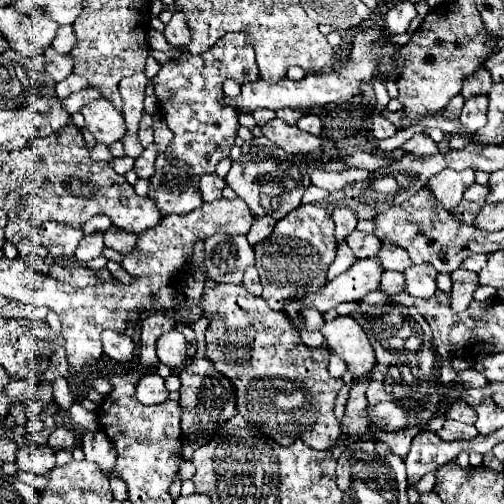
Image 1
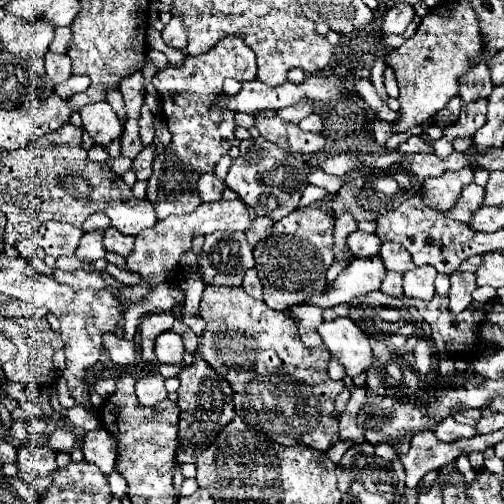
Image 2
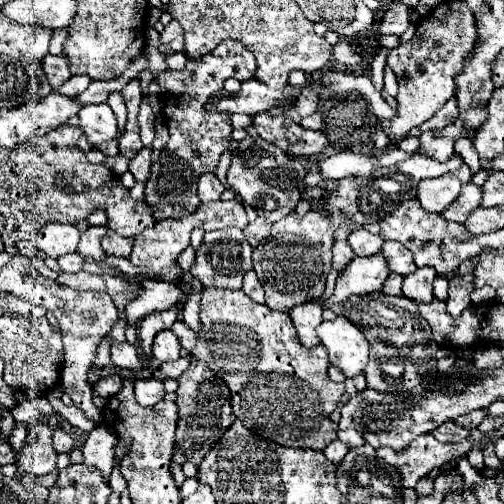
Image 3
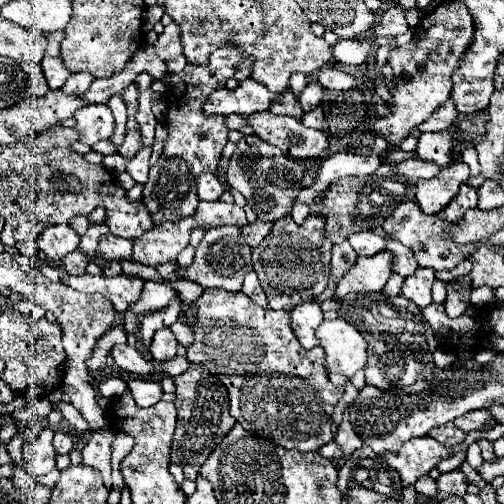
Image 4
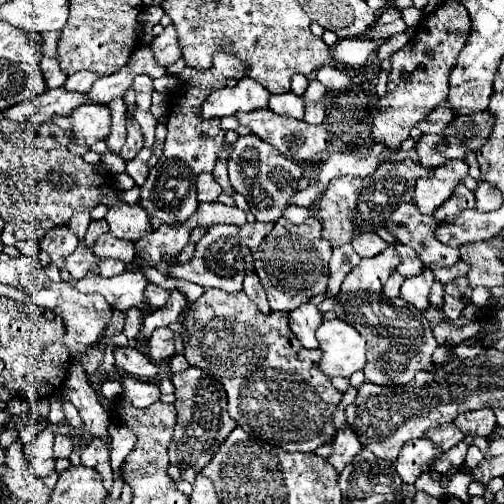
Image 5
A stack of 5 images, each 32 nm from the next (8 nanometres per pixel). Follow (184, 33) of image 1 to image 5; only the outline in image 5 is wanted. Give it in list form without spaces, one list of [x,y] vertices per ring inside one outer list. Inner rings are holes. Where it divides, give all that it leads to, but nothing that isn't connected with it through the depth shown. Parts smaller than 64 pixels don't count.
[[[168,26],[160,36],[156,36],[156,38],[150,42],[150,48],[152,48],[152,52],[154,52],[156,62],[158,62],[160,66],[164,66],[164,68],[168,68],[170,64],[174,64],[174,62],[182,56],[180,44],[178,44],[178,40],[176,40],[176,32],[174,32],[174,30],[176,30],[176,28]]]

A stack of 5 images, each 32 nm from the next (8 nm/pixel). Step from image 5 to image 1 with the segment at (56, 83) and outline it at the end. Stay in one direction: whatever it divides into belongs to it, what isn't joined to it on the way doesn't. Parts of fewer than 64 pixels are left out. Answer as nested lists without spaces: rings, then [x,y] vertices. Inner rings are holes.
[[[46,48],[46,72],[54,82],[62,82],[72,74],[72,58],[68,54],[58,54],[52,48]]]

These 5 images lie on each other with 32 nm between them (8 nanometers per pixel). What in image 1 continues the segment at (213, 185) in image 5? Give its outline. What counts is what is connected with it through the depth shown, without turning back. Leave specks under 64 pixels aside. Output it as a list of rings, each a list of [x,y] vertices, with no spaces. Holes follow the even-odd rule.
[[[204,174],[204,176],[200,178],[200,194],[202,194],[202,200],[204,200],[204,202],[220,200],[224,186],[226,186],[224,178],[220,178],[220,176],[216,176],[216,174]]]

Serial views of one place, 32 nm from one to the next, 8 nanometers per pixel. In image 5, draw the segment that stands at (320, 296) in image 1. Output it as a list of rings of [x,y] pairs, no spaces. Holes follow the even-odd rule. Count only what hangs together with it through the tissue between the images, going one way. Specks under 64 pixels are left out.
[[[388,246],[380,256],[376,258],[362,258],[360,264],[356,268],[350,270],[350,274],[344,278],[340,292],[358,292],[358,290],[366,290],[366,292],[382,292],[388,276],[396,270],[396,266],[400,264],[400,254]]]

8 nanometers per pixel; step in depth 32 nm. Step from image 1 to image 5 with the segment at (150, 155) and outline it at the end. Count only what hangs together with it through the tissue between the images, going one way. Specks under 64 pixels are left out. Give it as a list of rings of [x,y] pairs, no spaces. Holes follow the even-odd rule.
[[[142,148],[142,150],[136,154],[136,158],[126,164],[128,176],[134,178],[134,182],[136,182],[138,186],[142,186],[144,180],[148,178],[148,158],[150,158],[150,154],[152,154],[152,148]]]

